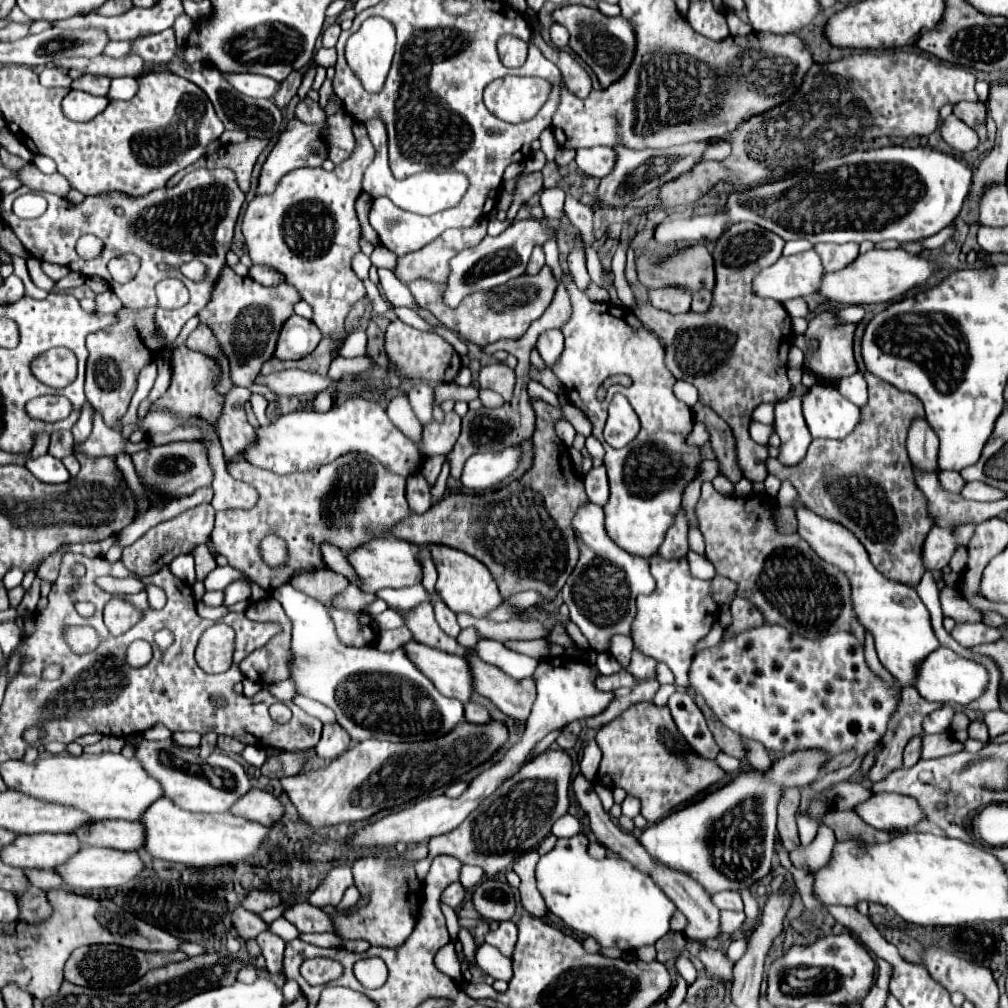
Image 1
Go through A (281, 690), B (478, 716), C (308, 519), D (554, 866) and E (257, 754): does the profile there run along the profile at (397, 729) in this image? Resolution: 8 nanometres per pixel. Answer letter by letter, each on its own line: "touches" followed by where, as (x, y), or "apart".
A: touches (293, 686)
B: touches (463, 711)
C: touches (278, 586)
D: apart
E: apart

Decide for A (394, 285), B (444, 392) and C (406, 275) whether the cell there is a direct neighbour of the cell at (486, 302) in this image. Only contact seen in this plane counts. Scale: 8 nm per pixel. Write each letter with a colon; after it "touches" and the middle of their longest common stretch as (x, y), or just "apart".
A: touches (412, 295)
B: apart
C: touches (428, 280)

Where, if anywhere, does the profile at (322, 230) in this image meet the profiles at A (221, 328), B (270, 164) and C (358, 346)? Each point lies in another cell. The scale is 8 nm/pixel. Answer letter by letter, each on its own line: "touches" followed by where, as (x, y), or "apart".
A: touches (293, 289)
B: touches (287, 174)
C: touches (343, 344)

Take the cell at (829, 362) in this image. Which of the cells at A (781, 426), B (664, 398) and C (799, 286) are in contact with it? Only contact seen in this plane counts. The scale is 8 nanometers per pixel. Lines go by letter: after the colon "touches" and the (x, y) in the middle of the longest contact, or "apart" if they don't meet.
A: apart
B: apart
C: apart

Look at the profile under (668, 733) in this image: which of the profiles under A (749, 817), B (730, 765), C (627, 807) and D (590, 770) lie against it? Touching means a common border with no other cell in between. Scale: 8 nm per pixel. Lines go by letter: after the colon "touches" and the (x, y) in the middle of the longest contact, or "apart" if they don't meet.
A: touches (670, 813)
B: touches (719, 765)
C: touches (639, 799)
D: touches (600, 759)

